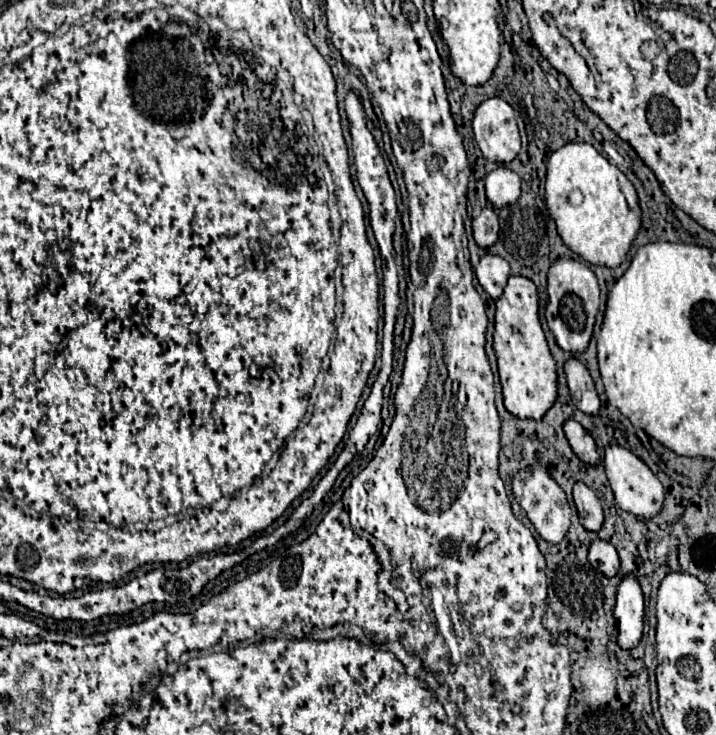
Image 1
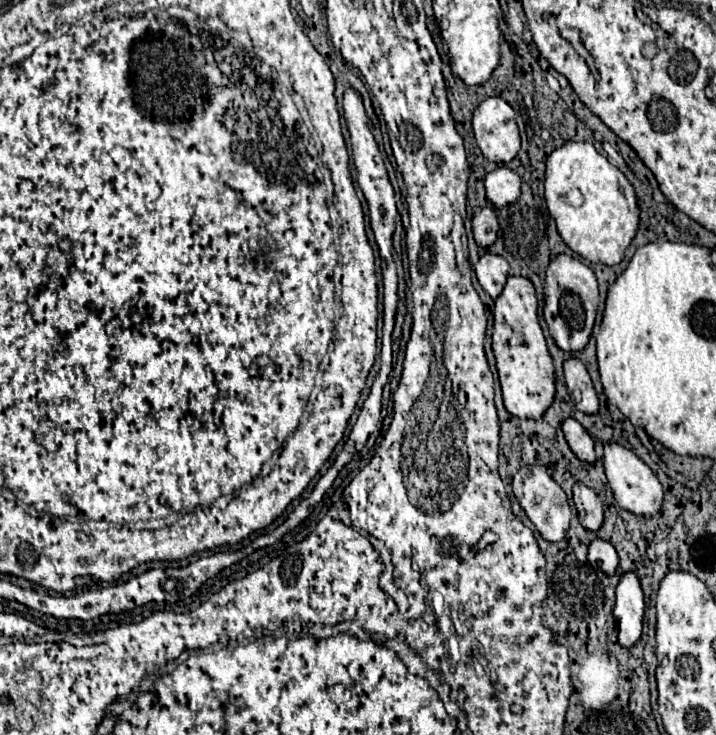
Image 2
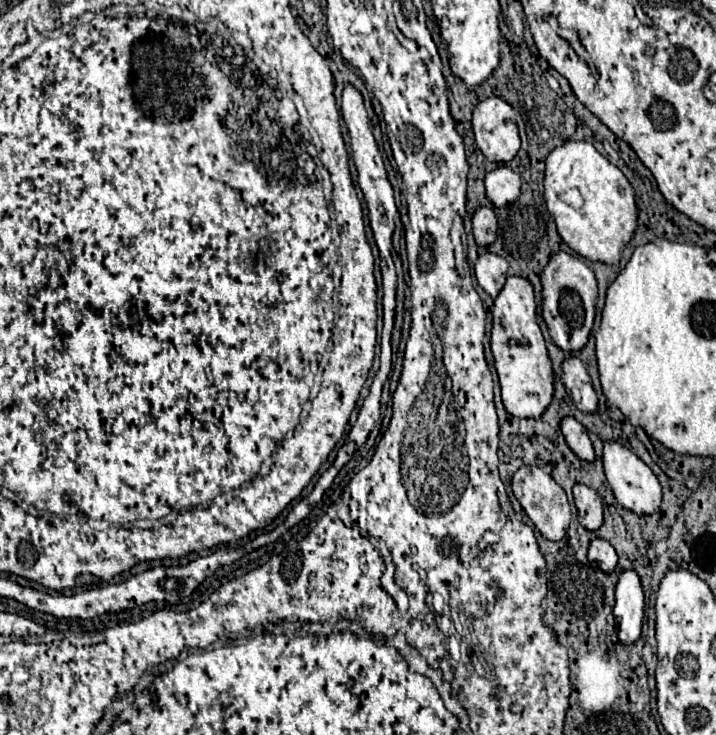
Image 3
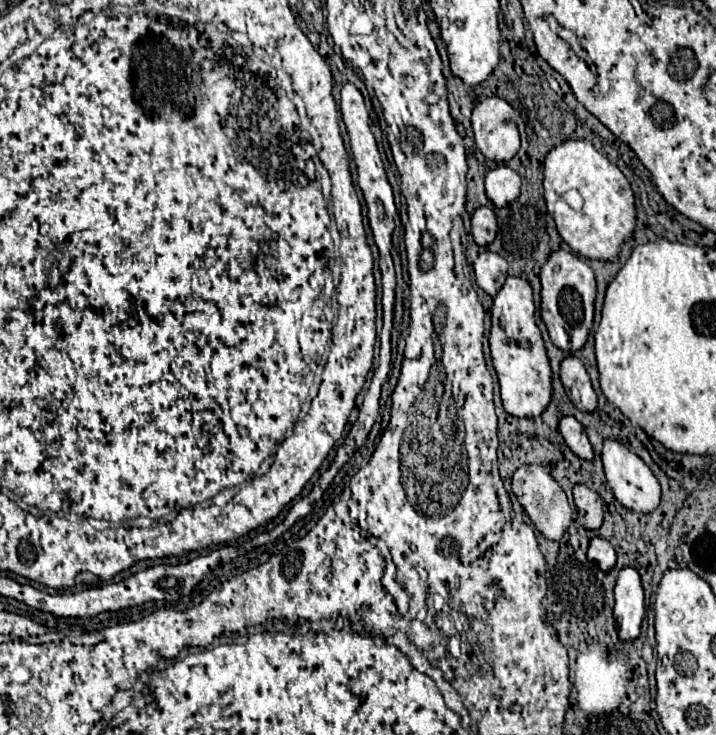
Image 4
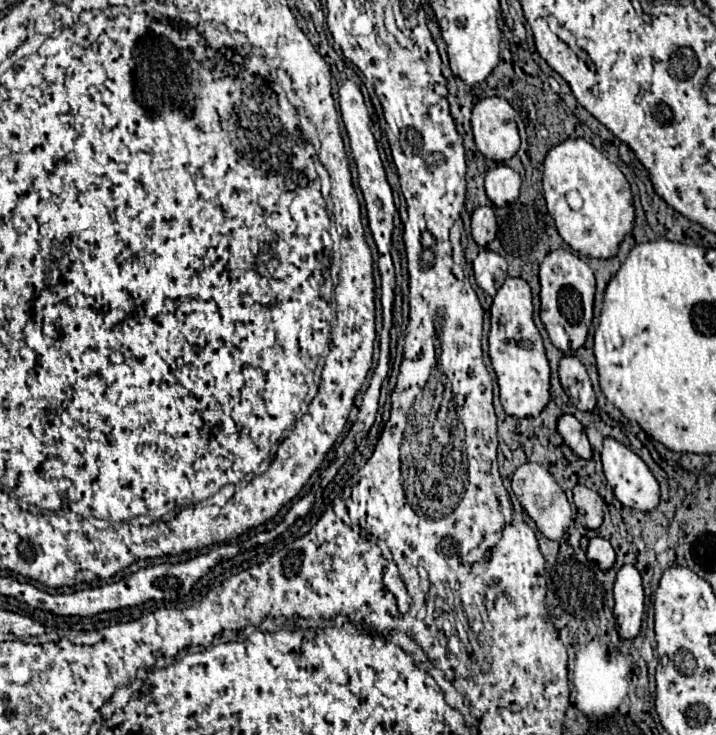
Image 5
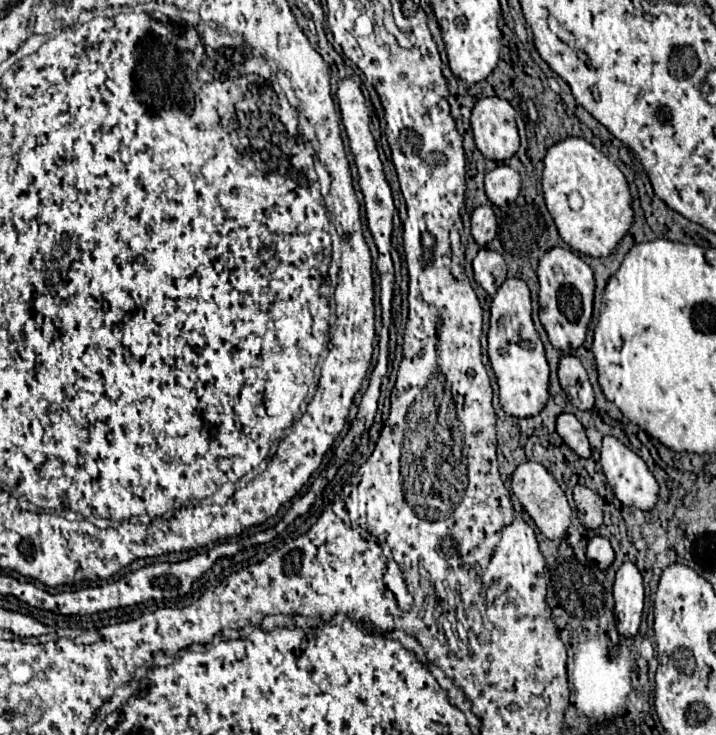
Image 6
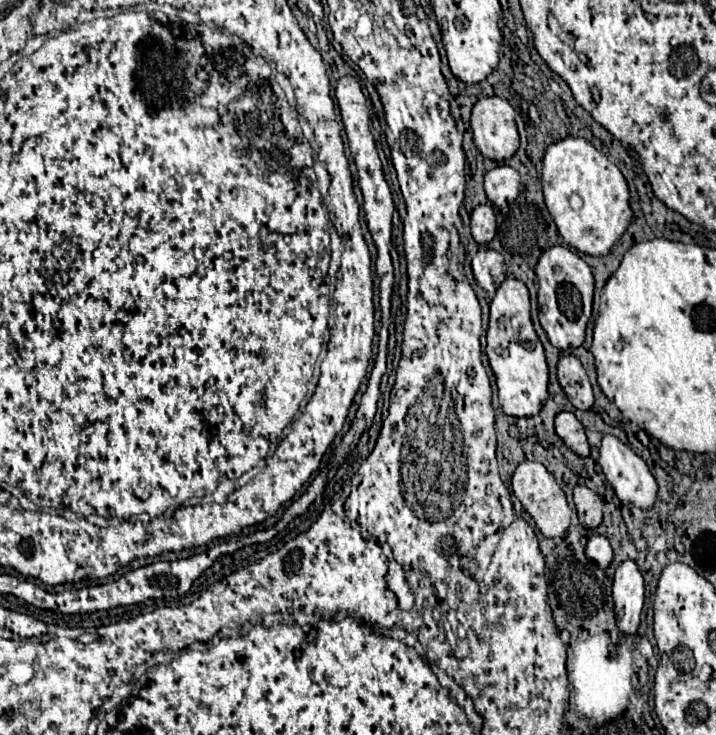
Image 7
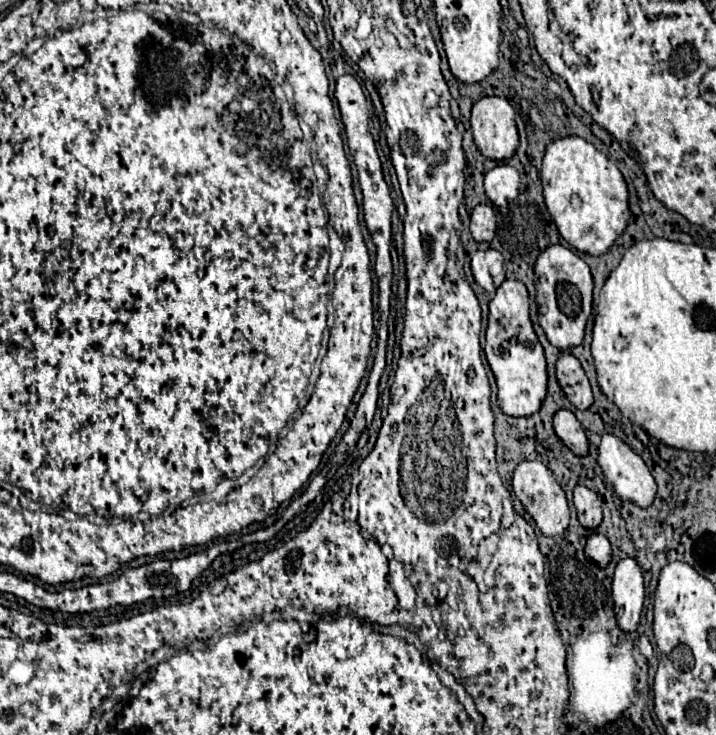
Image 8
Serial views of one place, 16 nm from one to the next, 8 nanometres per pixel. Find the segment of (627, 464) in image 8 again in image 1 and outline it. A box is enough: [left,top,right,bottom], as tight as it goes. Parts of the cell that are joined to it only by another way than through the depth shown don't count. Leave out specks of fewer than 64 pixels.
[602,444,664,518]

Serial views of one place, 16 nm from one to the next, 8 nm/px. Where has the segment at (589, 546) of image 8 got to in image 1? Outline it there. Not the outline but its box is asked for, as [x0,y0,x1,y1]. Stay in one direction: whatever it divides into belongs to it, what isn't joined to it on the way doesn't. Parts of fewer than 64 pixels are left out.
[588,540,620,576]

